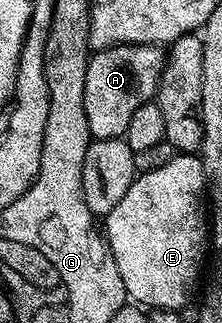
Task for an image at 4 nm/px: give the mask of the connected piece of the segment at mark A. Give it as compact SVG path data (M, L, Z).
M118 44L98 49L88 59L85 70L85 118L89 118L89 130L94 139L114 140L126 133L129 118L133 118L137 106L154 101L164 63L164 49L157 44Z

